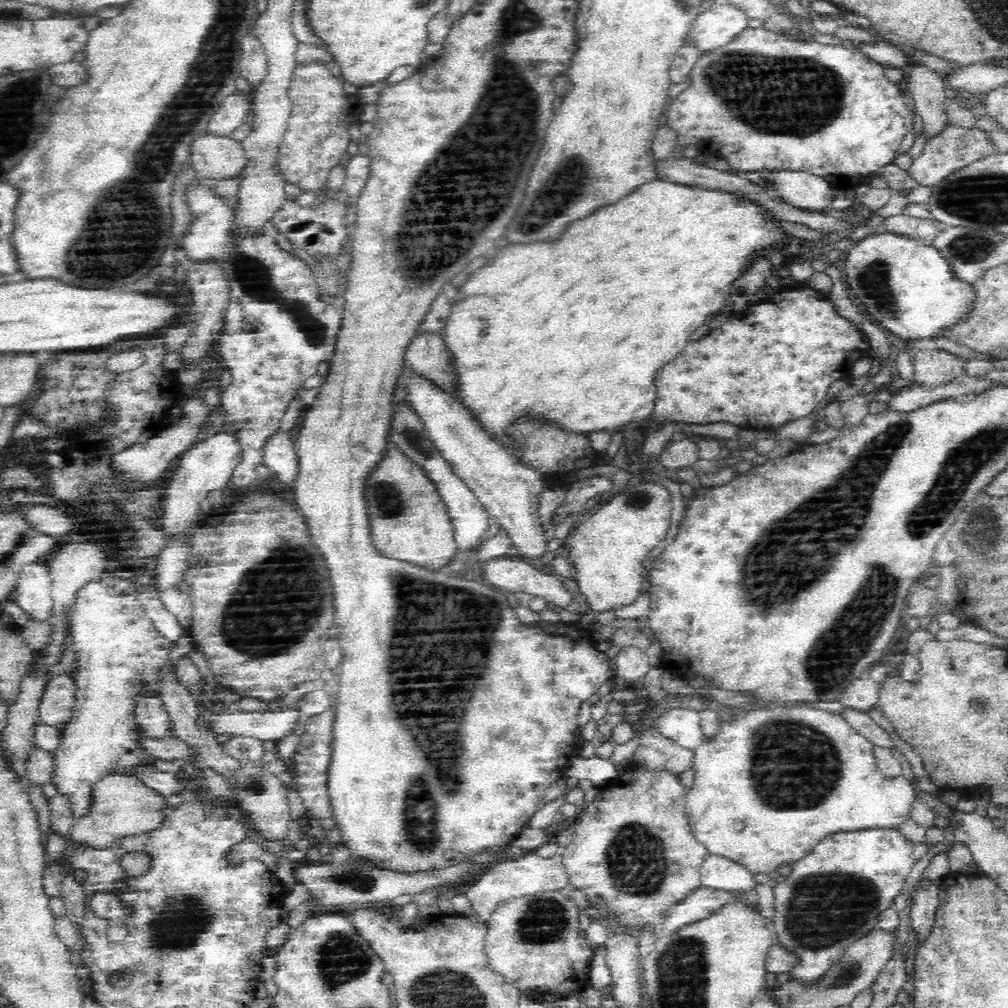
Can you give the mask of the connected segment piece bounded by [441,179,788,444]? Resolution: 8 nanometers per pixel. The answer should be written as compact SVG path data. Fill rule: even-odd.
M658 179L643 183L616 204L596 210L590 218L574 222L568 234L564 234L562 240L554 242L554 246L506 246L494 262L480 268L478 272L475 270L470 282L461 282L461 286L454 293L456 304L451 305L448 324L441 333L446 346L454 355L454 367L458 373L458 383L461 384L457 400L468 406L476 420L482 424L482 428L486 427L490 436L500 444L507 443L505 428L522 413L532 413L534 417L548 417L560 427L578 433L619 428L631 421L643 420L655 405L654 374L684 350L690 341L690 334L698 326L705 324L708 316L719 314L729 298L732 282L747 270L752 260L757 257L754 254L769 254L774 248L784 246L788 242L788 234L782 230L782 226L778 226L780 222L782 219L768 211L764 205L758 205L758 202L748 195L731 190L684 186ZM482 318L490 318L490 326L486 326L490 334L478 334L478 330L482 330Z

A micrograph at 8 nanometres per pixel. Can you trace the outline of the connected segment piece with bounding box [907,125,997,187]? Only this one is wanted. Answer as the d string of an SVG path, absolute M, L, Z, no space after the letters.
M951 125L942 136L928 141L918 158L914 158L910 165L908 175L920 186L932 187L949 178L952 173L968 166L983 156L996 154L994 147L988 141L986 132L977 129L962 128Z

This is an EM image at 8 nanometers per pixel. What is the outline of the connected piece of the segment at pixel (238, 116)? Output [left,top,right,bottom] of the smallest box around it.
[205,93,250,137]

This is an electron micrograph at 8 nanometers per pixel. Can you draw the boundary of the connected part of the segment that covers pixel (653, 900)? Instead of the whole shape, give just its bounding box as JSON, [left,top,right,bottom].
[560,761,709,931]

